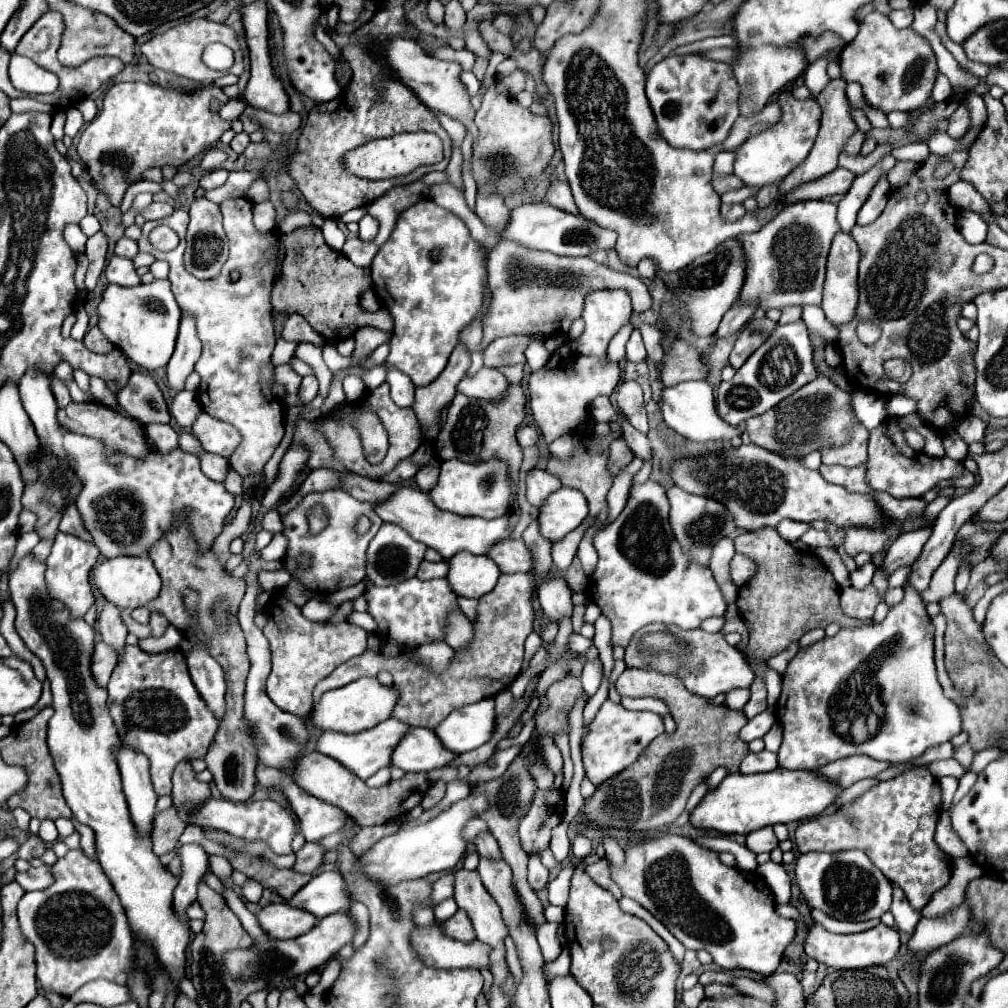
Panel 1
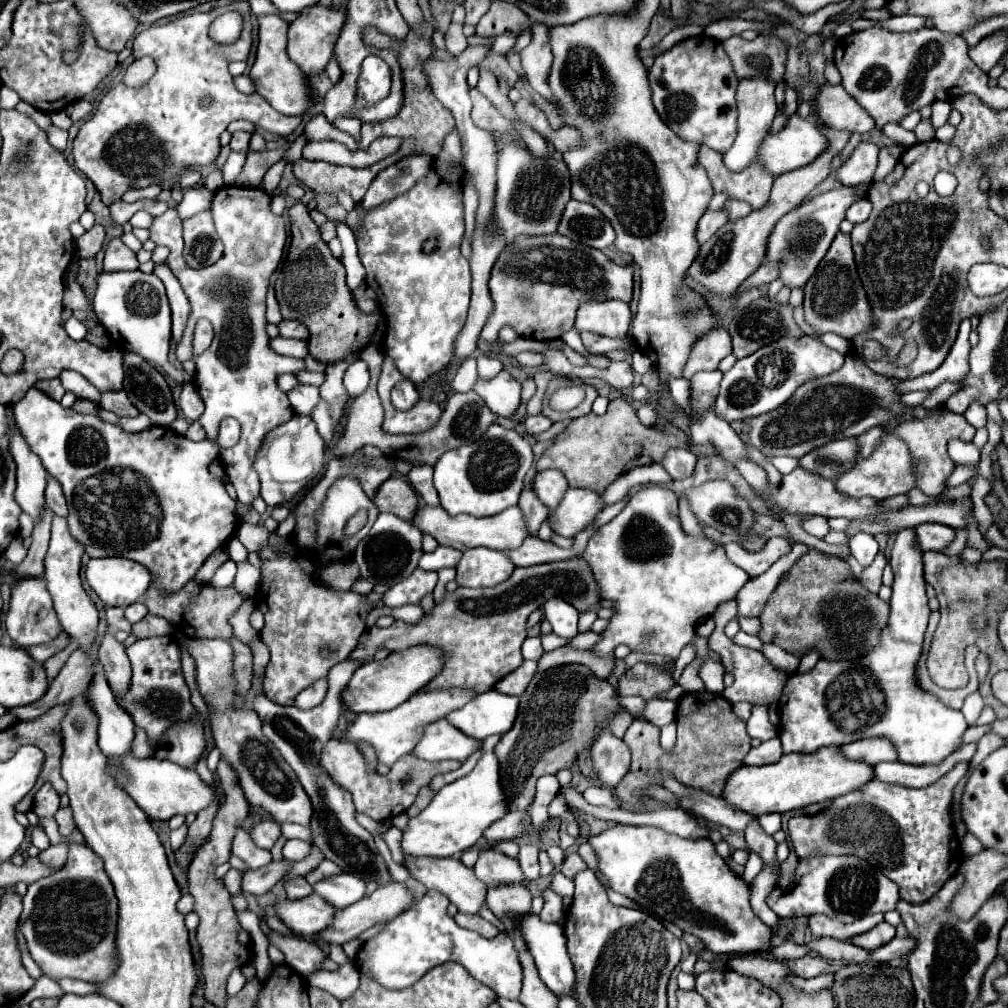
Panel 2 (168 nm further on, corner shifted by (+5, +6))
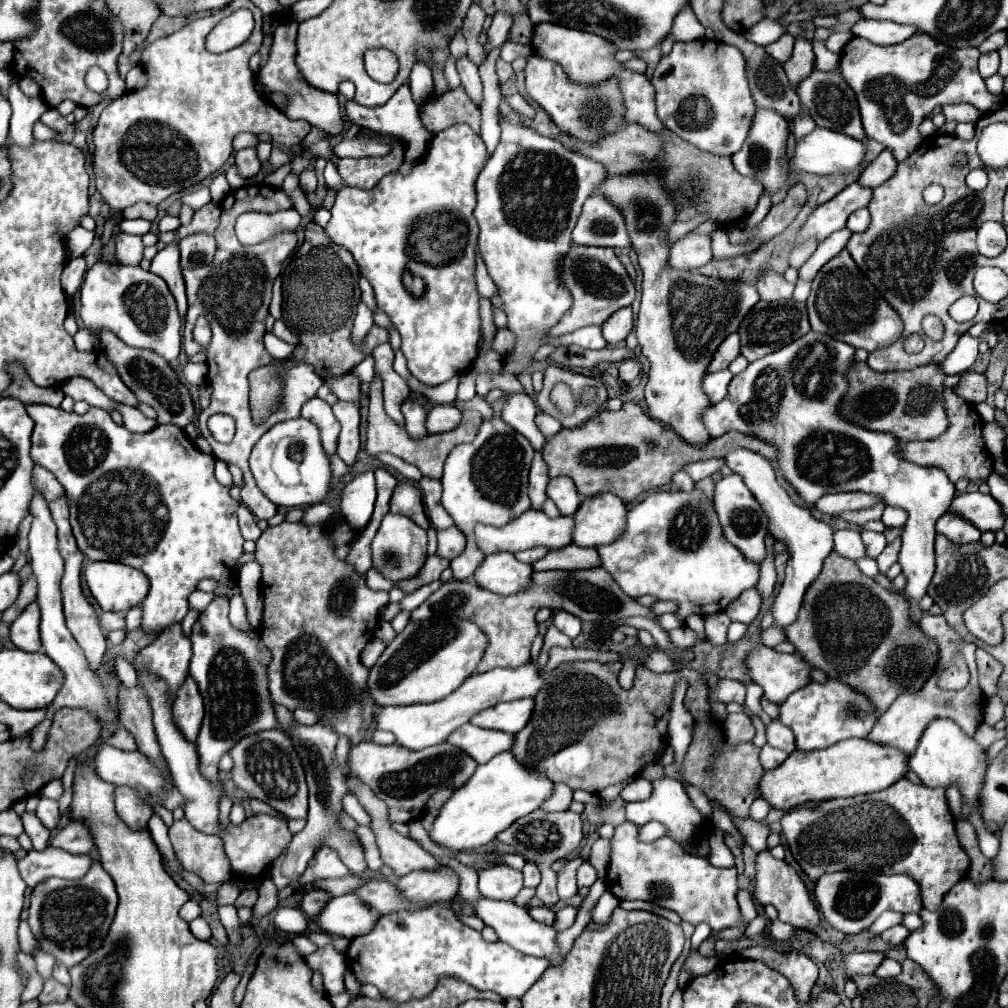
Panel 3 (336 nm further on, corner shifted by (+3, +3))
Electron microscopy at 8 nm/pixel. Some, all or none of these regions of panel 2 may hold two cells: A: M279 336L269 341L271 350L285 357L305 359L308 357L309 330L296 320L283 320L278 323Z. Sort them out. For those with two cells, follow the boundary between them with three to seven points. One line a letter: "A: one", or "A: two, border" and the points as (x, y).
A: two, border (279, 336), (294, 337), (307, 341)

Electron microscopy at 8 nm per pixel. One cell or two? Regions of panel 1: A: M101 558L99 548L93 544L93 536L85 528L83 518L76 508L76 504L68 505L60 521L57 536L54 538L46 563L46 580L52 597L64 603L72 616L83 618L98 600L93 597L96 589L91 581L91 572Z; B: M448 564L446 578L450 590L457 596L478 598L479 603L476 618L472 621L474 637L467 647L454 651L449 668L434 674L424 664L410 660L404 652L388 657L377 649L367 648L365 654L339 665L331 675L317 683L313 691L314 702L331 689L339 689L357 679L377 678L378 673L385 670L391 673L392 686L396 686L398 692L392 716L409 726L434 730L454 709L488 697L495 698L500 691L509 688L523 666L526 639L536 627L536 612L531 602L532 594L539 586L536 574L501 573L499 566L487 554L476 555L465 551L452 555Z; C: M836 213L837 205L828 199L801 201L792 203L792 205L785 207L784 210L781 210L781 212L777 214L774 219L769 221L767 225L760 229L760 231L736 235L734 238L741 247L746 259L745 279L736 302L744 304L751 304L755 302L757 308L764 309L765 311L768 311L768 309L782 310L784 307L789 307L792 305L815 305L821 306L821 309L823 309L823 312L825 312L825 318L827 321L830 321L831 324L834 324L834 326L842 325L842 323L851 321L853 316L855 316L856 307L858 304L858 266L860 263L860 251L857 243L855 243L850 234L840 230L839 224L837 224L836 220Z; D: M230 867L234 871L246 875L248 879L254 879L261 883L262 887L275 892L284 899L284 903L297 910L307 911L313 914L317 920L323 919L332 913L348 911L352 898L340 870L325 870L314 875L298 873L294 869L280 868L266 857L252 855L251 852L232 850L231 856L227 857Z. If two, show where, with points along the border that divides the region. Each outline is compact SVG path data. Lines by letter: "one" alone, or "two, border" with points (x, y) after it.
A: two, border (58, 532), (74, 534), (92, 544)
B: two, border (502, 573), (494, 587), (478, 598)
C: two, border (840, 230), (832, 237), (827, 253), (824, 287), (820, 305)
D: two, border (312, 875), (306, 883), (288, 899), (284, 900)

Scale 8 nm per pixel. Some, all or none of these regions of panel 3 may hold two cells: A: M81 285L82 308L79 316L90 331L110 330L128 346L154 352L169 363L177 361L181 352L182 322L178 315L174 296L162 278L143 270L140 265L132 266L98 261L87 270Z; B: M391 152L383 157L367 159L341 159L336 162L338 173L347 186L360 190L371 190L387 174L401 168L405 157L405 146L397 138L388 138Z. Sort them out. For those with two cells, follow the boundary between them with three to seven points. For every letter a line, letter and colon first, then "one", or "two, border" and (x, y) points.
A: one
B: one

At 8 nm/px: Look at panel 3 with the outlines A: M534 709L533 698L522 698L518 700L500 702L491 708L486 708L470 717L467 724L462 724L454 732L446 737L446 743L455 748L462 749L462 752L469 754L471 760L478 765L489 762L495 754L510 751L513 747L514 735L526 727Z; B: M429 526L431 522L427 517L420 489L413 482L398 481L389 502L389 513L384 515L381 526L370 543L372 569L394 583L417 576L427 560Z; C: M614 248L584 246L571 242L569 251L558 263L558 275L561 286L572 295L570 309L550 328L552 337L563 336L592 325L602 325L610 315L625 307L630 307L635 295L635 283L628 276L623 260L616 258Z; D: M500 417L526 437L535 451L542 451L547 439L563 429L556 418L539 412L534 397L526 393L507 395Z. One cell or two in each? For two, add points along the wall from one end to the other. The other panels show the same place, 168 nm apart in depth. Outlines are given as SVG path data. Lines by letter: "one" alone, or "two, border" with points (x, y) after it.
A: two, border (468, 723), (487, 729), (506, 731), (513, 735)
B: two, border (389, 513), (406, 515), (427, 530)
C: one
D: two, border (539, 412), (534, 417), (534, 423), (546, 439)

